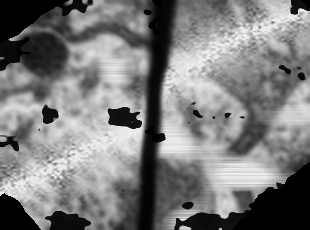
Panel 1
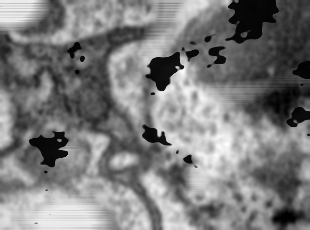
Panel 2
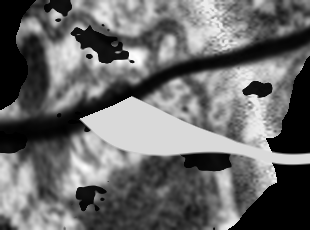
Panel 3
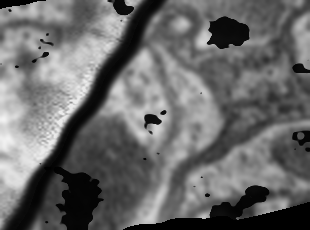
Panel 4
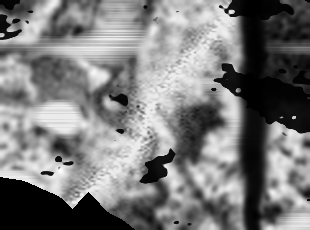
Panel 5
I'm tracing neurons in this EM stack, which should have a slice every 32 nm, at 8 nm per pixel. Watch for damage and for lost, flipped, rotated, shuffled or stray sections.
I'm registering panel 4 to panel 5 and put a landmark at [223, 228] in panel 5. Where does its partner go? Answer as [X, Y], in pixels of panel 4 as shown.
[52, 21]

